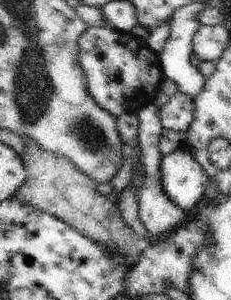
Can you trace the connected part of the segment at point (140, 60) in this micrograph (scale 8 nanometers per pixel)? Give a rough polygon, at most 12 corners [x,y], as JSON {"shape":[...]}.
{"shape":[[88,26],[87,92],[111,116],[138,114],[163,82],[131,32]]}

